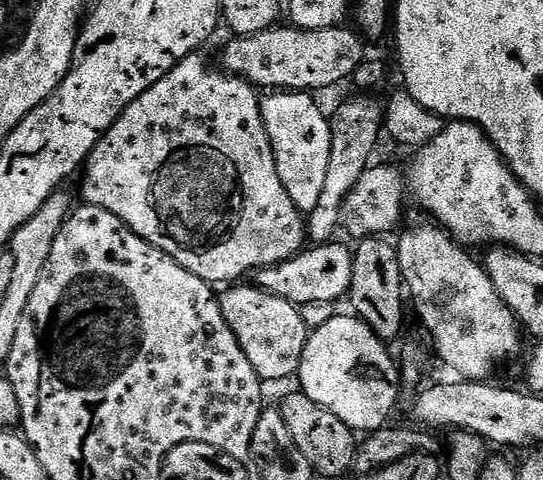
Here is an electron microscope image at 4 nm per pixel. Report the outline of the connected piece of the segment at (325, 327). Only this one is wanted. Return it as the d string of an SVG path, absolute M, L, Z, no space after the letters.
M338 314L329 320L322 320L318 328L309 333L309 341L303 350L301 371L299 373L300 391L305 393L311 402L331 410L335 418L339 418L354 433L368 434L376 428L384 428L390 423L393 406L397 402L397 380L399 384L399 364L393 361L388 352L386 341L380 340L366 324L357 319L356 315Z

